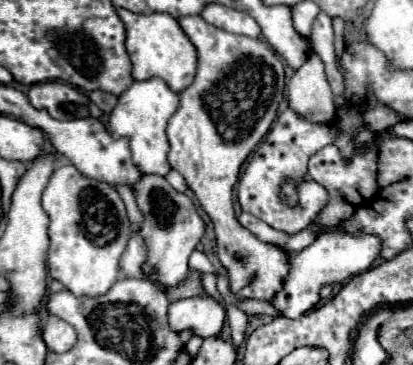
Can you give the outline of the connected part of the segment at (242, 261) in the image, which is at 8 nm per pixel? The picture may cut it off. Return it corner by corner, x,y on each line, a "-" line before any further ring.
182,16
178,20
184,34
190,38
198,52
198,72
194,82
180,92
180,106
168,122
166,134
170,140
168,160
170,166
180,172
188,184
188,188
196,194
200,208
208,214
214,224
218,258
228,272
230,290
236,298
252,298
270,302
282,288
290,272
290,254
276,244
268,244
258,240
252,232
242,228
232,212
232,186
238,180
240,166
252,152
252,148
262,140
268,132
272,120
276,118
276,110
280,100
284,98
284,62
272,50
272,46
260,38
230,34
222,28
214,28
206,24
200,16

